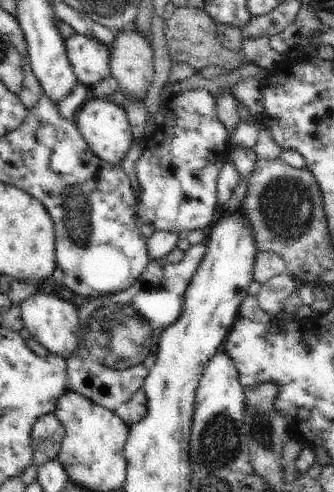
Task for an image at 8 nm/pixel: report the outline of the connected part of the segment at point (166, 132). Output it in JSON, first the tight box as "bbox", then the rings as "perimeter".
{"bbox":[135,88,229,236],"perimeter":[[[198,88],[190,91],[183,92],[172,96],[163,106],[163,122],[158,125],[152,134],[145,139],[145,149],[141,157],[136,161],[135,171],[138,179],[138,194],[136,195],[136,222],[139,227],[152,224],[157,232],[173,232],[176,231],[179,235],[183,236],[188,231],[193,229],[208,230],[213,221],[219,215],[218,205],[218,177],[224,163],[229,161],[229,135],[226,127],[221,123],[218,115],[216,114],[216,99],[215,96],[207,88]]]}

